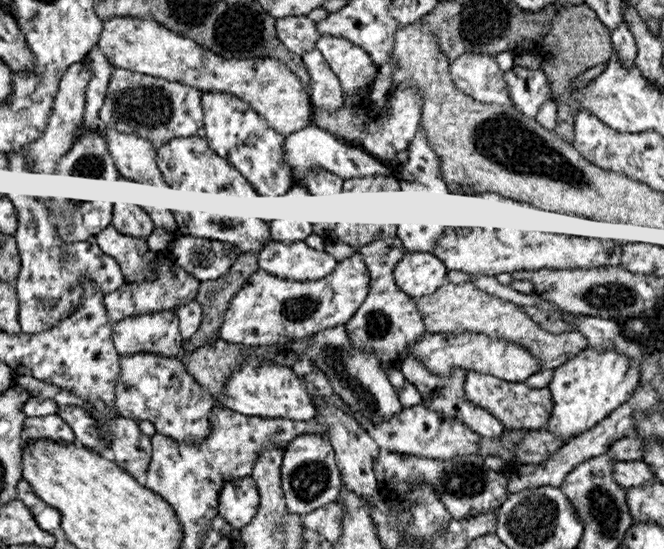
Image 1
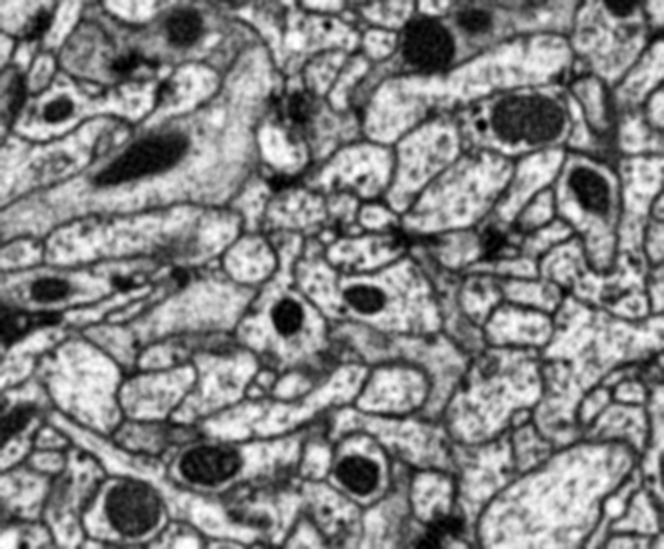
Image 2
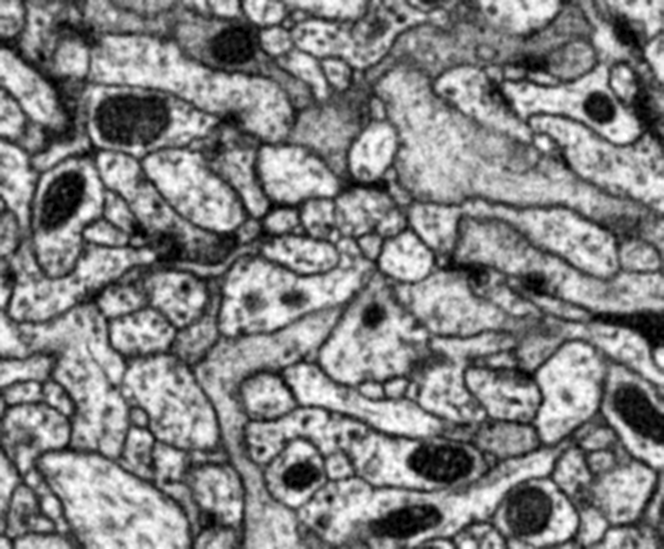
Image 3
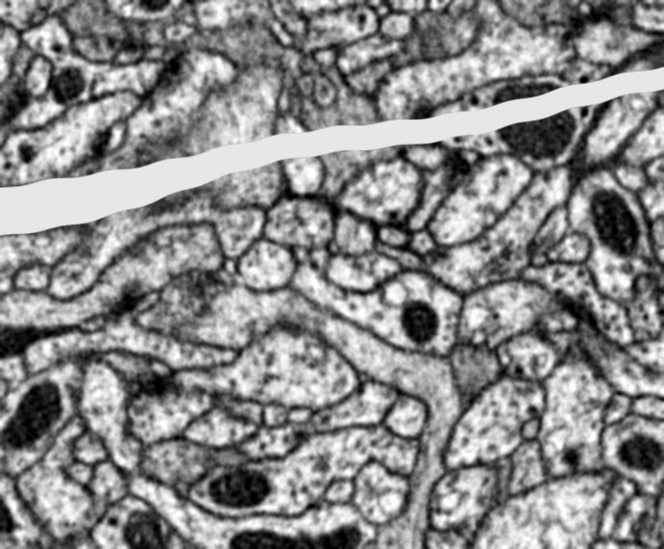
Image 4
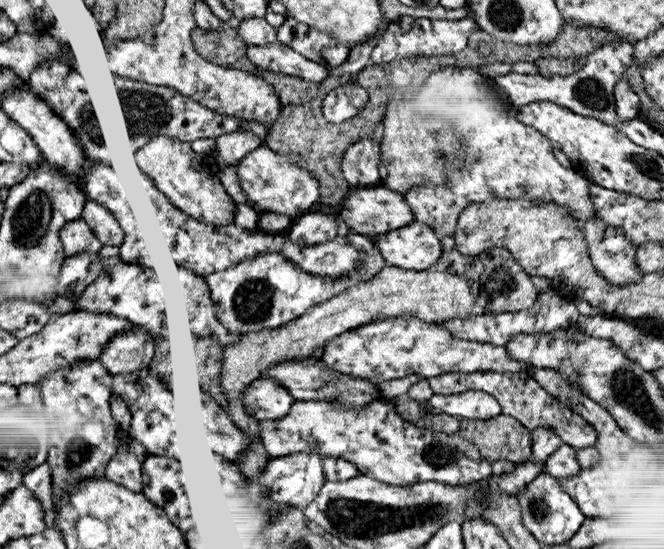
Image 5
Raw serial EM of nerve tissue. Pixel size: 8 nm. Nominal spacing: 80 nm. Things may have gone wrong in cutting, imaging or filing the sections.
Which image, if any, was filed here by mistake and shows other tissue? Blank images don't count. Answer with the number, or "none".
none

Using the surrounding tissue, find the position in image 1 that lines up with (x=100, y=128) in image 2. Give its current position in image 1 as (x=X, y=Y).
(x=564, y=119)

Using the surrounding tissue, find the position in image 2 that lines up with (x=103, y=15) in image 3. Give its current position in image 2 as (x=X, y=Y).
(x=560, y=15)

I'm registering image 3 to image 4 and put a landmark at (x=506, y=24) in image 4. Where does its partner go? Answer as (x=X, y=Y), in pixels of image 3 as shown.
(x=155, y=33)

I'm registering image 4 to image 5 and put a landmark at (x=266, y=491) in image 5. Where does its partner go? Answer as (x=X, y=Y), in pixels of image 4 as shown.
(x=419, y=508)

